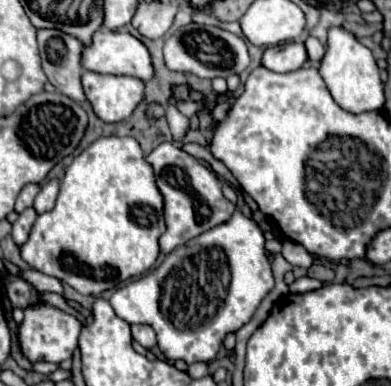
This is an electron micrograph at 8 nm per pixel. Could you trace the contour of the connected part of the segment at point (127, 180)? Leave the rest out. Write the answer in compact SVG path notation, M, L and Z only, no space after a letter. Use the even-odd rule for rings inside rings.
M101 137L91 143L65 169L61 191L53 211L37 217L27 243L21 247L21 257L37 271L57 277L71 285L81 295L99 297L107 289L115 289L129 277L143 275L159 257L159 237L165 233L163 195L155 183L155 171L147 163L145 153L133 137Z

